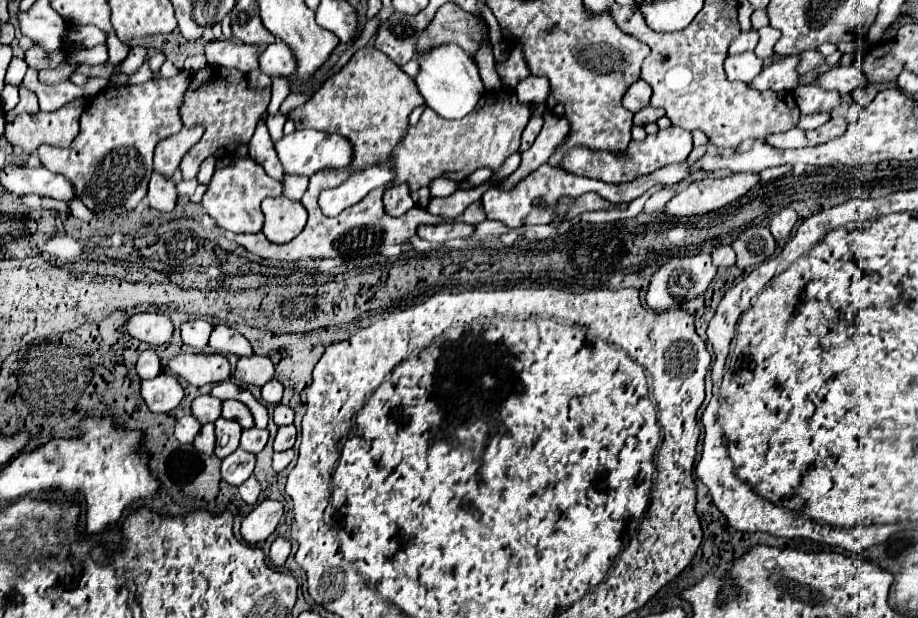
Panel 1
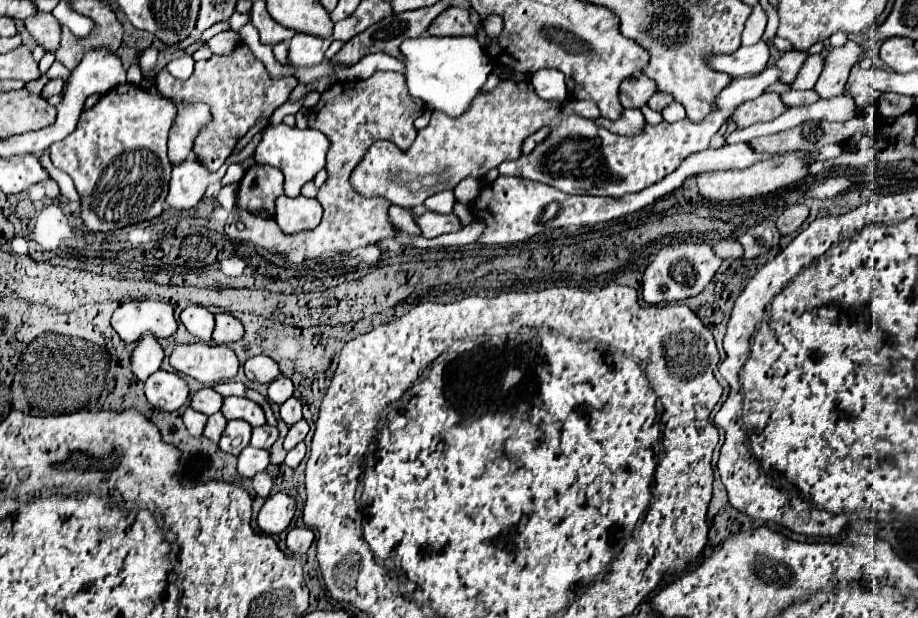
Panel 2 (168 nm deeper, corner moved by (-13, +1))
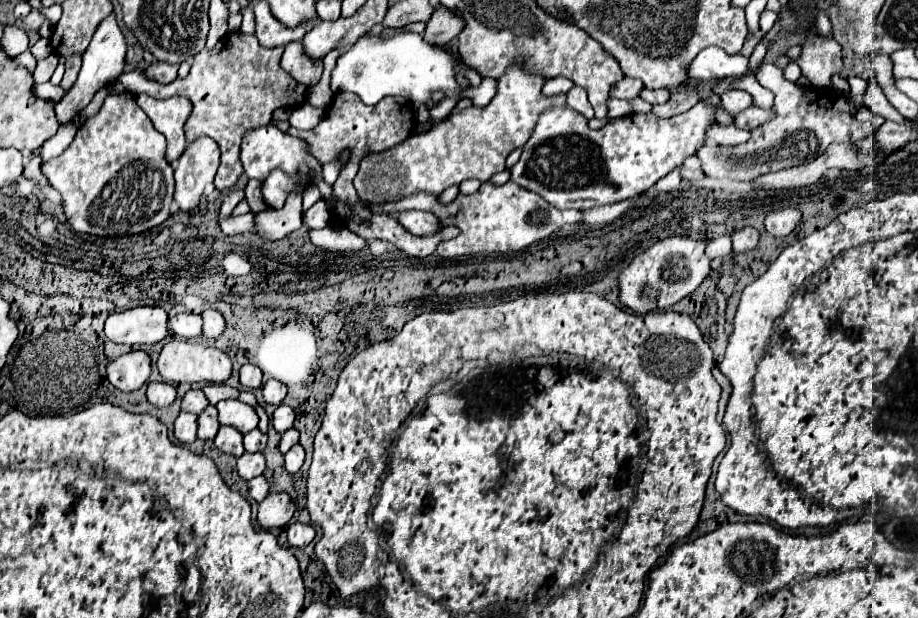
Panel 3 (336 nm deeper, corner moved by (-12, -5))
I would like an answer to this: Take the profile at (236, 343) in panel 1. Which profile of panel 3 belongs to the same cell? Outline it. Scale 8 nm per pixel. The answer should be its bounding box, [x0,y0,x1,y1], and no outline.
[200,310,224,340]

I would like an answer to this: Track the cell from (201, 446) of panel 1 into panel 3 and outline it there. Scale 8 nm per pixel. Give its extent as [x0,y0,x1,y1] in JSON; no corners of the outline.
[198,406,218,440]

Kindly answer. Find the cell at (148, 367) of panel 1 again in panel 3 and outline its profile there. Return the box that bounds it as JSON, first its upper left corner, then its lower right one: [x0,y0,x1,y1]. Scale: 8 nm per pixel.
[106,350,150,392]

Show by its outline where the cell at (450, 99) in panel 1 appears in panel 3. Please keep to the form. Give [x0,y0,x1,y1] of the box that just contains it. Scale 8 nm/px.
[330,32,482,106]

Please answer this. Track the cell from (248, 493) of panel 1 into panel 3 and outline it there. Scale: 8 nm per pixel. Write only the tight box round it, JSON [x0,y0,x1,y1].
[248,476,268,502]

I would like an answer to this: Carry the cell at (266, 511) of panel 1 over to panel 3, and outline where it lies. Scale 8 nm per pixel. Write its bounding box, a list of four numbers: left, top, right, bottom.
[258,492,296,530]

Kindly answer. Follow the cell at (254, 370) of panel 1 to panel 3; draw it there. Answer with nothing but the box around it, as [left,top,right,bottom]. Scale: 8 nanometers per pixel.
[240,364,262,388]

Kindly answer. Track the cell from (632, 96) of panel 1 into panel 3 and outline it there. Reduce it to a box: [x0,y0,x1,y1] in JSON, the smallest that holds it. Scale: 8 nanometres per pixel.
[610,78,642,98]

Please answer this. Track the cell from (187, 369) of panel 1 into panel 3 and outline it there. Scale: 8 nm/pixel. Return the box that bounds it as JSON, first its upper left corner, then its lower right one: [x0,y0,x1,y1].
[156,340,232,384]

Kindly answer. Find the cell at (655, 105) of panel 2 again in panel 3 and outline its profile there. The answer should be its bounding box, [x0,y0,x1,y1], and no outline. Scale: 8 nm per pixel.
[640,88,670,104]

